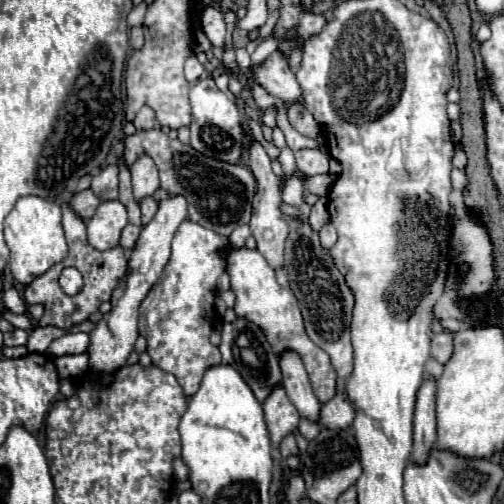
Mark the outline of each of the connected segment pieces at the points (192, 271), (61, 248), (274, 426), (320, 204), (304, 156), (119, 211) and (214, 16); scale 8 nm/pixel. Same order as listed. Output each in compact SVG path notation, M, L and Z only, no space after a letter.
M183 221L175 233L171 259L163 271L159 285L151 289L141 305L139 333L147 339L147 353L153 365L173 373L191 397L201 383L201 377L209 365L221 363L221 353L209 343L209 333L215 317L217 279L225 273L229 239L193 221Z
M35 195L21 197L5 219L5 241L11 251L9 269L13 279L23 285L29 285L29 281L43 275L49 267L59 263L67 253L59 205L55 201L35 197Z
M277 385L269 393L269 397L263 403L263 411L265 411L265 423L271 435L271 443L273 447L277 447L281 443L281 437L297 429L299 413L295 405L289 401L283 385Z
M319 197L319 201L311 207L311 215L309 215L309 225L315 233L321 231L321 227L329 221L329 213L327 213L327 197Z
M299 149L295 151L295 161L297 169L303 171L305 175L319 175L319 173L329 173L329 153L321 149Z
M103 201L87 223L87 239L99 251L119 245L119 235L127 225L127 211L119 201Z
M209 5L209 7L203 11L201 25L203 25L203 31L205 31L205 35L209 37L211 45L213 45L213 47L223 47L225 37L227 37L227 25L225 25L223 13L221 13L217 7L211 7L211 5Z

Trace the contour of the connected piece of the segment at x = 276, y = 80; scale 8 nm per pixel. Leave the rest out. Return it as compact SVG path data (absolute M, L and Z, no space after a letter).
M273 53L267 57L259 67L251 67L253 79L263 85L271 95L283 99L285 103L303 103L303 91L297 83L295 75L291 73L287 61L281 57L281 53Z

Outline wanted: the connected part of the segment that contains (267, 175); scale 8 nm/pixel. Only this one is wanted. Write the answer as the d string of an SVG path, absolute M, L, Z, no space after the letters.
M251 143L249 157L251 157L251 171L253 171L257 185L259 185L259 191L253 199L253 215L251 215L249 227L251 227L253 237L257 239L259 253L267 259L267 263L273 269L281 269L283 267L283 253L285 253L285 239L287 239L289 229L291 229L291 227L287 227L287 221L283 219L283 213L281 213L281 187L285 185L287 177L285 175L279 177L271 171L271 159L269 159L267 151L263 149L263 145Z

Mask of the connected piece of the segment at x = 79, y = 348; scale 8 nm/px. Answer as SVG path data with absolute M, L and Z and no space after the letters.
M77 331L77 333L65 333L63 337L55 339L47 353L53 357L61 357L61 355L77 355L77 353L85 353L89 347L89 333Z

